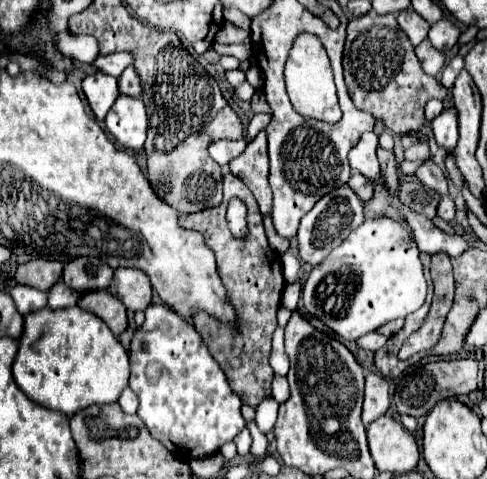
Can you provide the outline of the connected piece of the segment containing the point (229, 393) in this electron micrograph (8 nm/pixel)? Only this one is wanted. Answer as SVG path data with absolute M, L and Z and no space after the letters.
M150 305L146 309L146 321L140 327L138 335L140 339L134 339L130 345L130 379L128 379L130 383L128 385L140 399L138 417L146 423L152 437L158 439L164 447L168 447L172 455L184 461L208 457L216 453L226 441L232 441L246 427L246 421L240 413L240 407L242 407L240 397L230 389L224 371L210 355L208 345L204 343L202 335L194 329L190 321L186 321L166 305Z

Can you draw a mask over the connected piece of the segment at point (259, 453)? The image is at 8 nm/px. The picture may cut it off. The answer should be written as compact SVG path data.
M255 421L249 423L247 427L252 435L250 453L255 459L263 459L266 456L266 451L269 444L268 439L266 435L261 433L258 429Z

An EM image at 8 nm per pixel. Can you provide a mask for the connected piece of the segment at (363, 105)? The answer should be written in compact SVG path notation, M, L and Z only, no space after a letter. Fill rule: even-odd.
M370 11L368 15L352 19L348 23L346 33L348 33L348 37L346 37L342 65L344 65L344 79L346 79L346 87L348 87L352 103L360 111L366 111L366 113L374 115L376 119L380 119L388 131L394 131L400 137L404 137L412 129L422 129L422 125L426 121L424 119L426 103L434 97L444 99L446 89L434 77L430 77L422 71L422 67L414 55L414 47L412 47L410 39L404 35L404 31L400 31L396 17L394 15L378 15L376 11Z

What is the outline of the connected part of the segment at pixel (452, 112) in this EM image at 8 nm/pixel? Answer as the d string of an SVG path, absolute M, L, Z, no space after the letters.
M446 109L442 111L434 121L432 121L432 131L438 147L452 151L458 143L458 121L456 121L456 109Z

